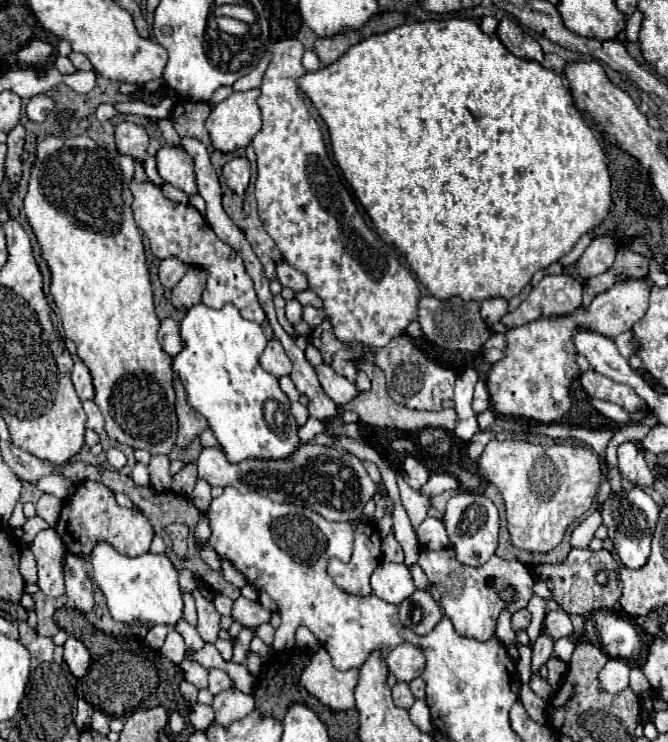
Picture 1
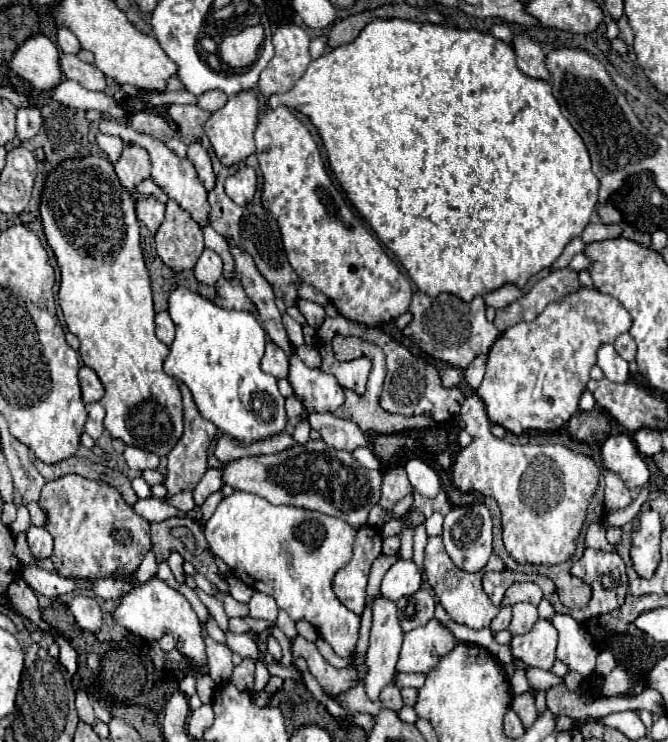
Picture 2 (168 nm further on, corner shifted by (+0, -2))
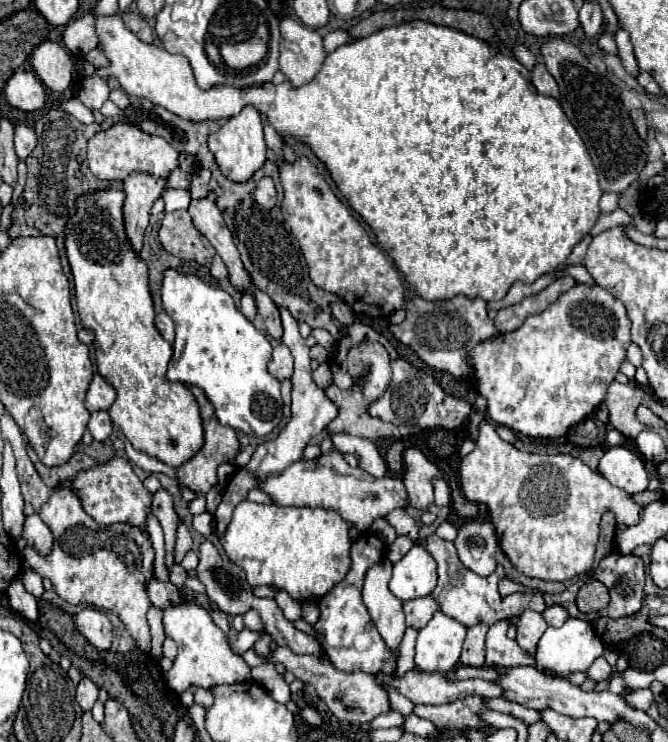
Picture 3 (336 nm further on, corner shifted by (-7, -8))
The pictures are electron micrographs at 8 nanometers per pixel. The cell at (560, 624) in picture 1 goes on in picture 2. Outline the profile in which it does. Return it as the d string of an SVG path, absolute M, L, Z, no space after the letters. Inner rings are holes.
M539 619L529 633L513 637L509 645L513 659L523 661L527 667L539 667L549 671L555 661L557 631L553 631L551 621Z

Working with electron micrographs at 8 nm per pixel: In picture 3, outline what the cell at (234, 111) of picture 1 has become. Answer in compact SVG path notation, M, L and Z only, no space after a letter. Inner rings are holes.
M248 105L238 115L226 119L226 123L216 133L210 135L208 147L214 153L216 163L224 177L228 177L230 181L240 181L240 183L248 181L262 167L262 163L266 161L266 153L268 153L268 147L264 141L264 131L262 131L260 111L252 105Z

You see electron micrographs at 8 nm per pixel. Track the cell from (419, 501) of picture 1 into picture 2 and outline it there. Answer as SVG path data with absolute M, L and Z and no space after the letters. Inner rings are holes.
M357 449L357 451L353 451L351 453L353 457L355 457L355 461L359 463L359 465L363 465L363 467L367 467L367 469L381 469L381 463L379 463L379 459L373 455L373 451L371 449Z

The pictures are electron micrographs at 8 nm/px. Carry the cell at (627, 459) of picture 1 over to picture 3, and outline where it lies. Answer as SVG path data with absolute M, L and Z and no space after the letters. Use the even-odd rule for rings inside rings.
M610 447L600 459L598 471L616 487L628 491L630 495L642 493L648 487L648 475L642 459L628 447Z

